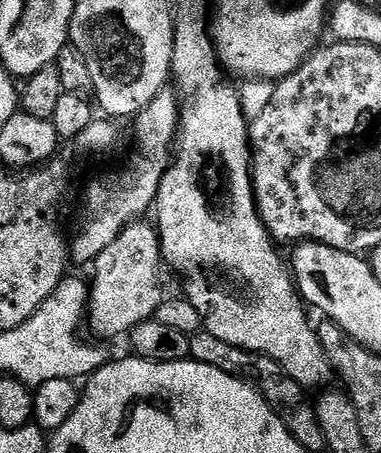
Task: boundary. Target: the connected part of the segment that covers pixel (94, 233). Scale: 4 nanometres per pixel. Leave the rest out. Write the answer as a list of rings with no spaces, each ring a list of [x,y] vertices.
[[[164,90],[134,117],[135,153],[127,164],[127,169],[116,180],[95,180],[87,188],[87,213],[83,216],[83,229],[80,230],[69,244],[69,252],[81,263],[90,265],[121,234],[126,224],[146,217],[154,205],[161,180],[167,173],[173,159],[173,149],[177,144],[179,131],[180,101],[176,93]]]

